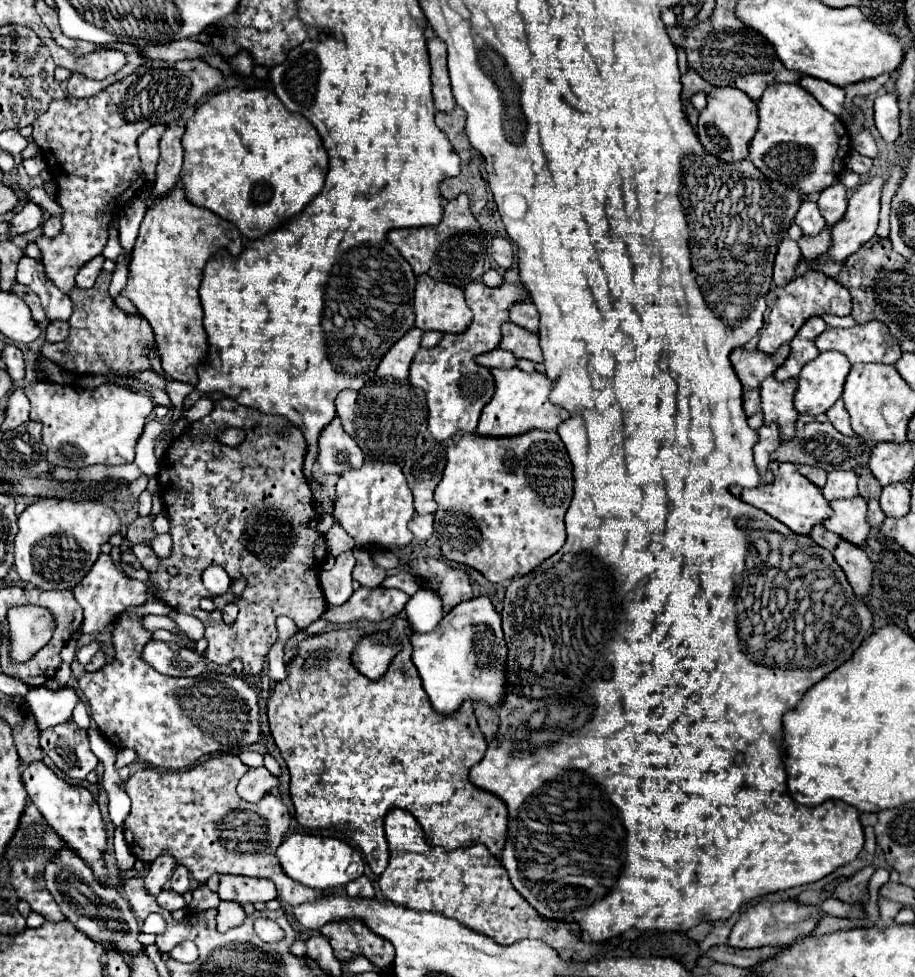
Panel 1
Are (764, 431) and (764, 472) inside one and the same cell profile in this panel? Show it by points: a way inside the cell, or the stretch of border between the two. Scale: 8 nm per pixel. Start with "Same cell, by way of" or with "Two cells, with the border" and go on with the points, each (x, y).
Same cell, by way of (772, 438), (760, 452)

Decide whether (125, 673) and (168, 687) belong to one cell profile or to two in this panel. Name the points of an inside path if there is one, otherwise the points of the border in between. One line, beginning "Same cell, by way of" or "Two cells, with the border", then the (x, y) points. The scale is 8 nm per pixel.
Same cell, by way of (158, 692)

